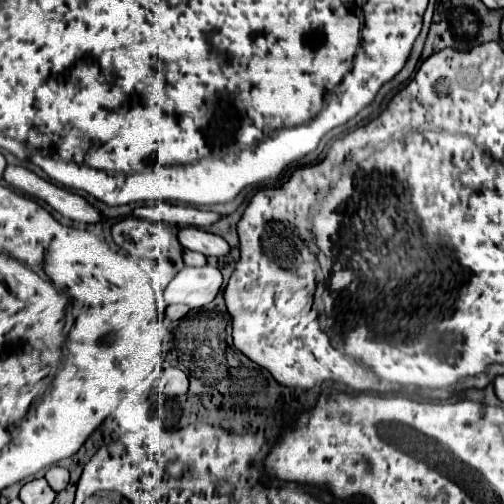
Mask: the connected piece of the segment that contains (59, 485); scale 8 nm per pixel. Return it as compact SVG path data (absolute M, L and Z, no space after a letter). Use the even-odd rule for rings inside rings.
M54 465L54 467L50 467L46 471L46 481L50 483L50 487L54 491L62 491L68 485L68 481L70 481L70 473L68 473L68 469Z

